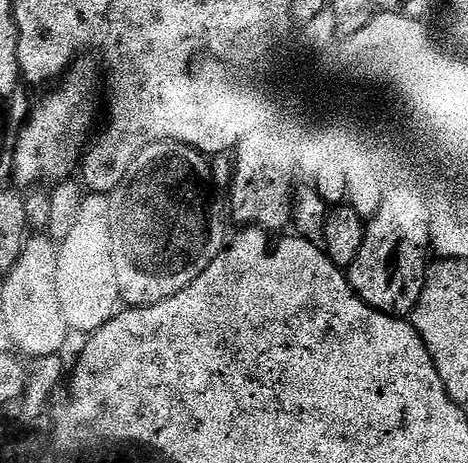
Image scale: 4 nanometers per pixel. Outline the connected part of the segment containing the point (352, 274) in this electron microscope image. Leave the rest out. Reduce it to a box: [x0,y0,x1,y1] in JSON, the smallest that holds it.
[346,189,432,316]

